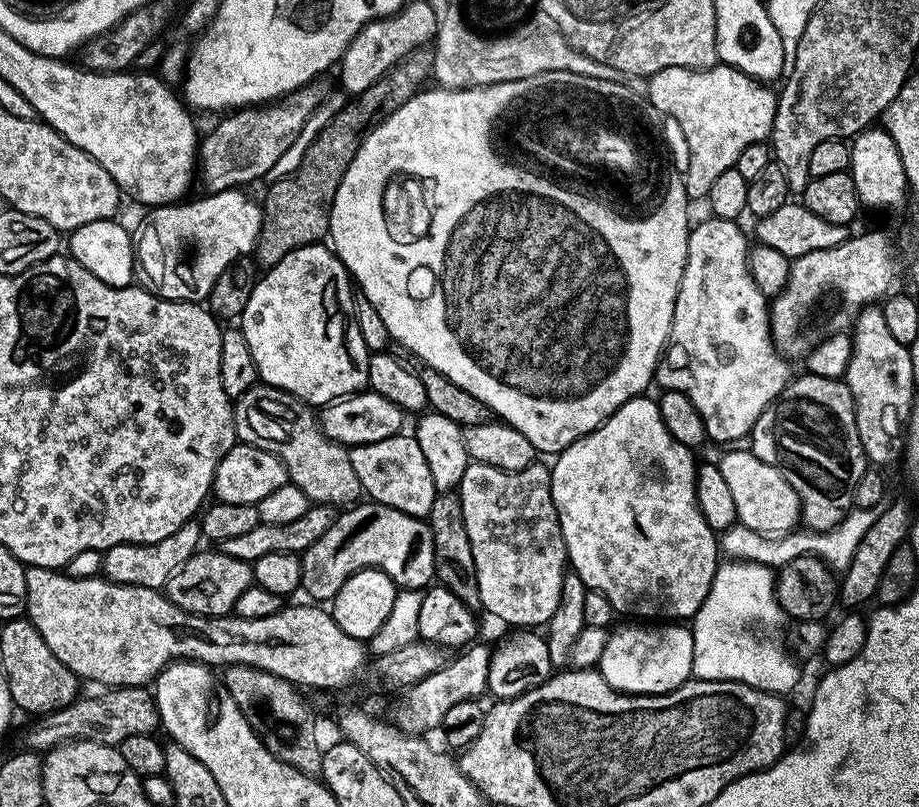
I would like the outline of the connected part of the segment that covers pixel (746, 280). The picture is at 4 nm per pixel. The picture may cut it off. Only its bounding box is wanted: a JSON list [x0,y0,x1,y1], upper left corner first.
[655,218,789,444]

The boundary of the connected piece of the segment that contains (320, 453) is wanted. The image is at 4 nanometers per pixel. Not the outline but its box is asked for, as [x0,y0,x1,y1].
[234,382,364,506]

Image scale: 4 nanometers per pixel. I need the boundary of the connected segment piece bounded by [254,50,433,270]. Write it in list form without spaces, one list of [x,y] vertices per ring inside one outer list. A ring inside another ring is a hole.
[[[428,50],[412,52],[366,91],[351,97],[345,108],[333,114],[332,124],[312,136],[310,146],[304,151],[302,162],[297,168],[290,175],[267,185],[268,193],[262,199],[264,221],[254,249],[254,259],[261,269],[273,268],[282,262],[282,258],[286,258],[286,254],[302,246],[319,244],[328,236],[334,194],[338,194],[338,186],[346,170],[350,170],[354,154],[358,154],[362,142],[372,129],[390,118],[398,106],[410,102],[410,98],[429,83],[427,80],[432,76],[432,55]]]

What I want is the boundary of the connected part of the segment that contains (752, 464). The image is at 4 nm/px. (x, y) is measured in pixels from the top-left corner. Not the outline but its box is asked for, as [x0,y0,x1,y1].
[718,450,801,536]

